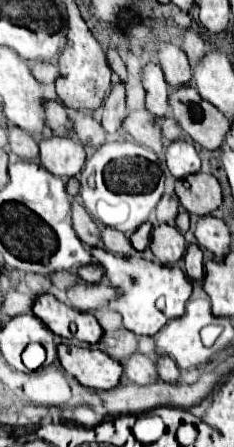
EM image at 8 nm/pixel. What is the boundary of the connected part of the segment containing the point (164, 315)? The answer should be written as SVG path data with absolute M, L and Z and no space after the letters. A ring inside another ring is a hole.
M112 256L112 264L106 268L106 278L112 286L118 286L122 290L122 296L110 306L122 314L124 328L138 336L154 336L168 320L182 316L184 304L193 290L193 283L180 268L136 258Z

